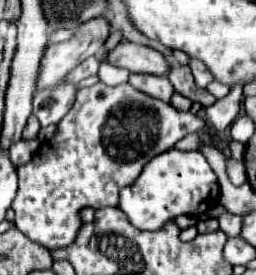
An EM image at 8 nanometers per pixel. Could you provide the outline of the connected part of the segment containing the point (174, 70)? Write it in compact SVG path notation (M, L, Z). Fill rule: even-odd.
M171 62L171 70L167 74L167 78L171 80L175 92L179 92L181 96L193 100L193 102L199 102L203 108L215 104L215 96L211 96L207 90L201 90L195 86L195 80L193 80L193 74L187 66L181 66L177 62Z

